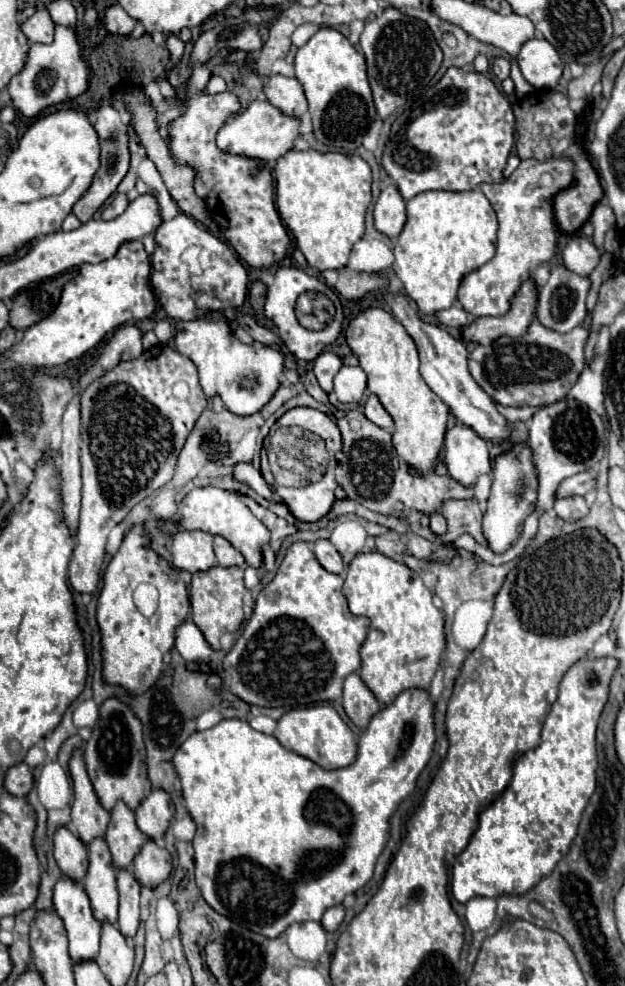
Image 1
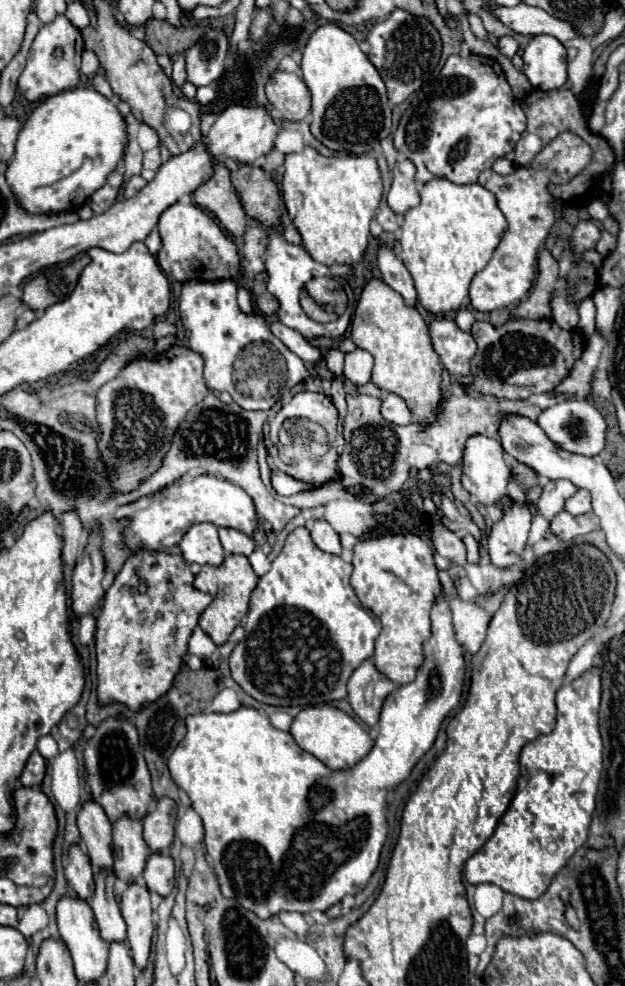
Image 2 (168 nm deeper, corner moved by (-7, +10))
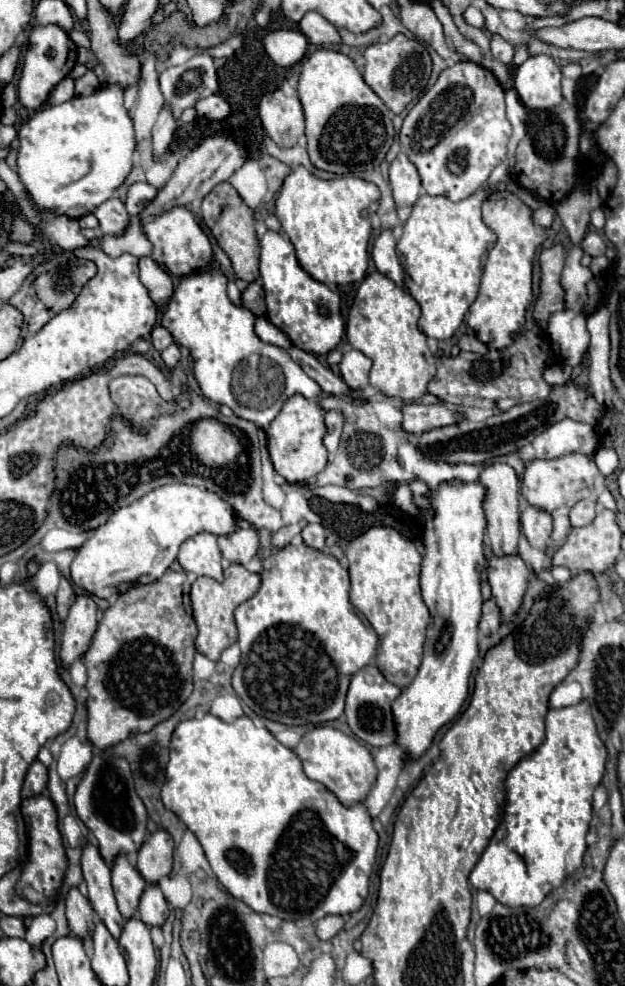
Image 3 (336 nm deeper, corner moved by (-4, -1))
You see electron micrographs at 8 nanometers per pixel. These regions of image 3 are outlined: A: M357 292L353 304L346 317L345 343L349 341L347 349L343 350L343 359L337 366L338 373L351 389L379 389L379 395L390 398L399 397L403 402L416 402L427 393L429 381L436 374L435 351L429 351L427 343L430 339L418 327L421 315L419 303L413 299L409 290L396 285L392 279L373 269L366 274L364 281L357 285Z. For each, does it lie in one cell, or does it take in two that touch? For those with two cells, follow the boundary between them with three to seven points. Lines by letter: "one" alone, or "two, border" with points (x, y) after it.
A: two, border (349, 348), (352, 347), (360, 350), (370, 359), (371, 365), (367, 378), (369, 388)

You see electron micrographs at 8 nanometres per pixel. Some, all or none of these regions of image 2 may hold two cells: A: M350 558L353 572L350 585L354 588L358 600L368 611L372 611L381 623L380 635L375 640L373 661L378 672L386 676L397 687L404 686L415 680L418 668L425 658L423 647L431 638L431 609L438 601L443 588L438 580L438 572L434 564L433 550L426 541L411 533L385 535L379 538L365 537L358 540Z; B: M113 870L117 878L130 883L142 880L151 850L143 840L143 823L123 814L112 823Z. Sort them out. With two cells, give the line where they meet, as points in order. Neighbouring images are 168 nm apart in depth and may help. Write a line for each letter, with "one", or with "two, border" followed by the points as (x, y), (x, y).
A: one
B: one

